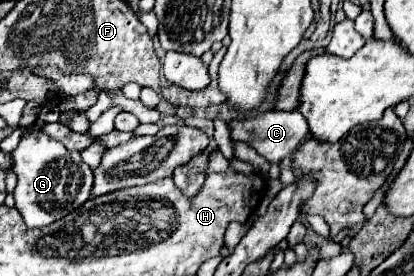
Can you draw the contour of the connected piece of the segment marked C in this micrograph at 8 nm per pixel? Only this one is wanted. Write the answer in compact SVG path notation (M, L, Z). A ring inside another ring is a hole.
M269 110L269 112L257 114L255 118L231 122L229 126L231 126L231 138L233 140L251 144L261 156L271 162L269 171L271 179L280 177L279 161L284 157L291 156L295 152L295 148L299 148L299 144L303 144L303 140L309 138L309 124L307 124L305 116L301 116L299 110L291 110L291 112Z

